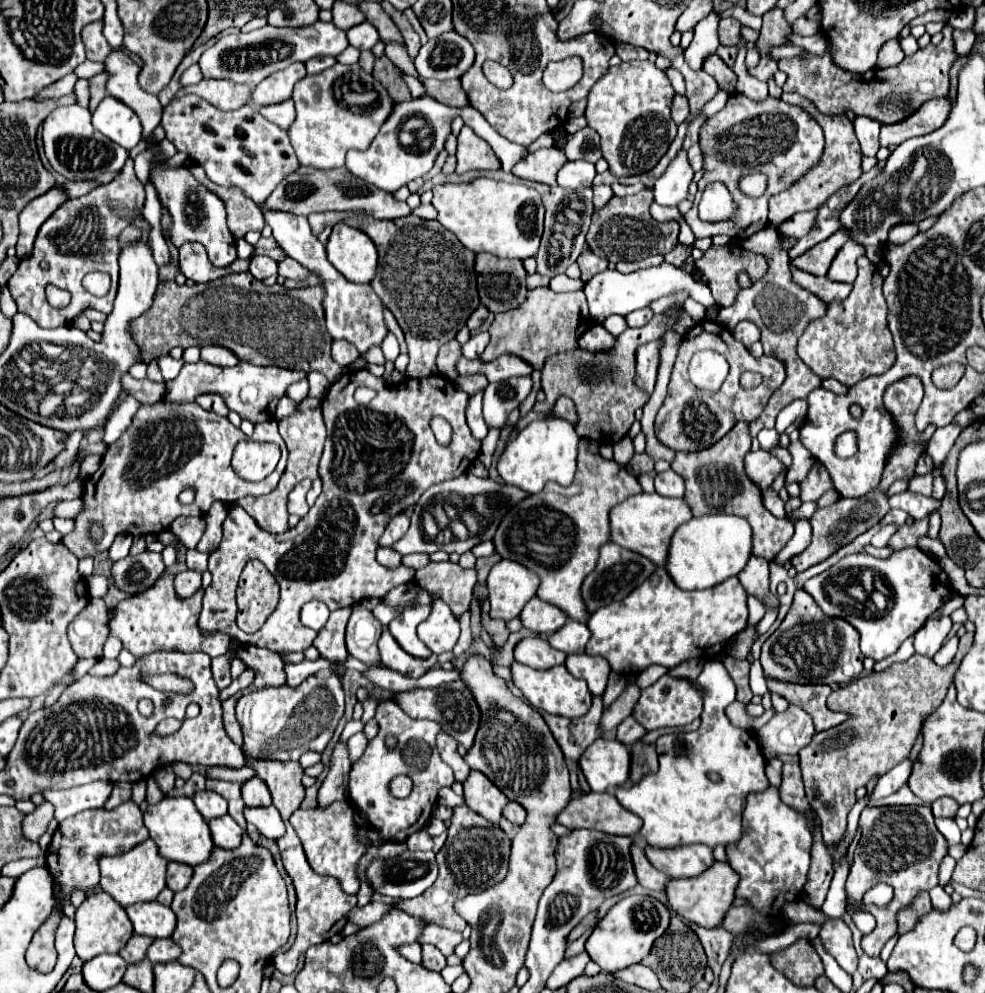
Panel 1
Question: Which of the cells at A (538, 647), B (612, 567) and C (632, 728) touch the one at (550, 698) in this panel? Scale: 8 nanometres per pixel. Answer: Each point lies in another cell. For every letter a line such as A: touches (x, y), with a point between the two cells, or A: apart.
A: touches (537, 668)
B: apart
C: apart

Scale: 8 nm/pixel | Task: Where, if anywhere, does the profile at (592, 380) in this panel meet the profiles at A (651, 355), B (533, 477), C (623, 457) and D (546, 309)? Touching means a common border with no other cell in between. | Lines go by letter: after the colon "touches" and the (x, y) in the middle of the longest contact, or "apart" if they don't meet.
A: touches (634, 376)
B: touches (576, 432)
C: touches (619, 439)
D: touches (557, 353)

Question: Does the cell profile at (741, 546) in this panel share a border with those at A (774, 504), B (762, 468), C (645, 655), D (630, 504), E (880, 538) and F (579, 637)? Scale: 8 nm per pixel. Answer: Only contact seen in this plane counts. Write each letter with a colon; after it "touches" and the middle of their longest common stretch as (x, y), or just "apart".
A: apart
B: apart
C: touches (695, 589)
D: touches (670, 540)
E: apart
F: apart

